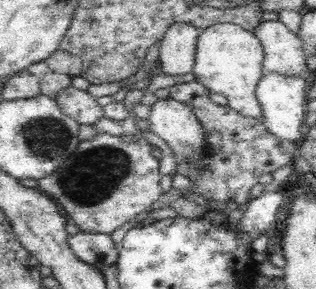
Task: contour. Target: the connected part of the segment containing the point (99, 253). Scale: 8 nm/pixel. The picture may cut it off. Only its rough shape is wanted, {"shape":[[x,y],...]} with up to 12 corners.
{"shape":[[80,231],[68,247],[102,273],[116,264],[118,245],[105,233]]}

